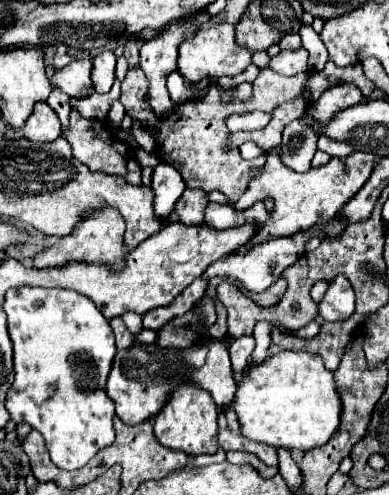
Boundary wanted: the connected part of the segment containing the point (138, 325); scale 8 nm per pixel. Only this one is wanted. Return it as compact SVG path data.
M126 312L126 314L122 316L122 320L124 320L126 328L128 328L132 334L136 334L136 332L140 332L140 330L142 330L142 316L132 314L132 312Z

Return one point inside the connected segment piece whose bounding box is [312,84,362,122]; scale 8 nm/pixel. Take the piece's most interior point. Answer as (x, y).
(336, 98)

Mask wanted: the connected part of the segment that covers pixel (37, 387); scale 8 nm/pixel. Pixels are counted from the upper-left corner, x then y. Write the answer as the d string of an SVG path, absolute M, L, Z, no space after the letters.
M14 288L6 292L2 310L8 316L8 332L14 346L14 382L6 394L10 418L16 424L30 424L44 436L50 458L58 468L78 470L116 438L112 426L114 402L106 396L106 378L116 354L114 332L94 302L74 290Z

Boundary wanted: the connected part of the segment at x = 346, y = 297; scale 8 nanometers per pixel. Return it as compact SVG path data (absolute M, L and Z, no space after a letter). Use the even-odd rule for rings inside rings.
M340 274L330 282L326 296L318 304L318 314L324 320L334 322L334 320L348 318L352 312L354 312L354 308L352 308L352 286L349 280Z

